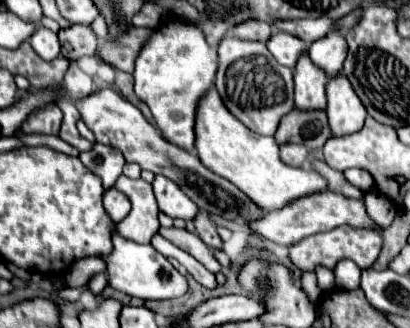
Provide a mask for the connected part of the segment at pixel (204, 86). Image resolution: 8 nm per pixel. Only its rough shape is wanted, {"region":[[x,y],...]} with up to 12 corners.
{"region":[[170,16],[134,60],[134,92],[166,140],[194,148],[216,48]]}

